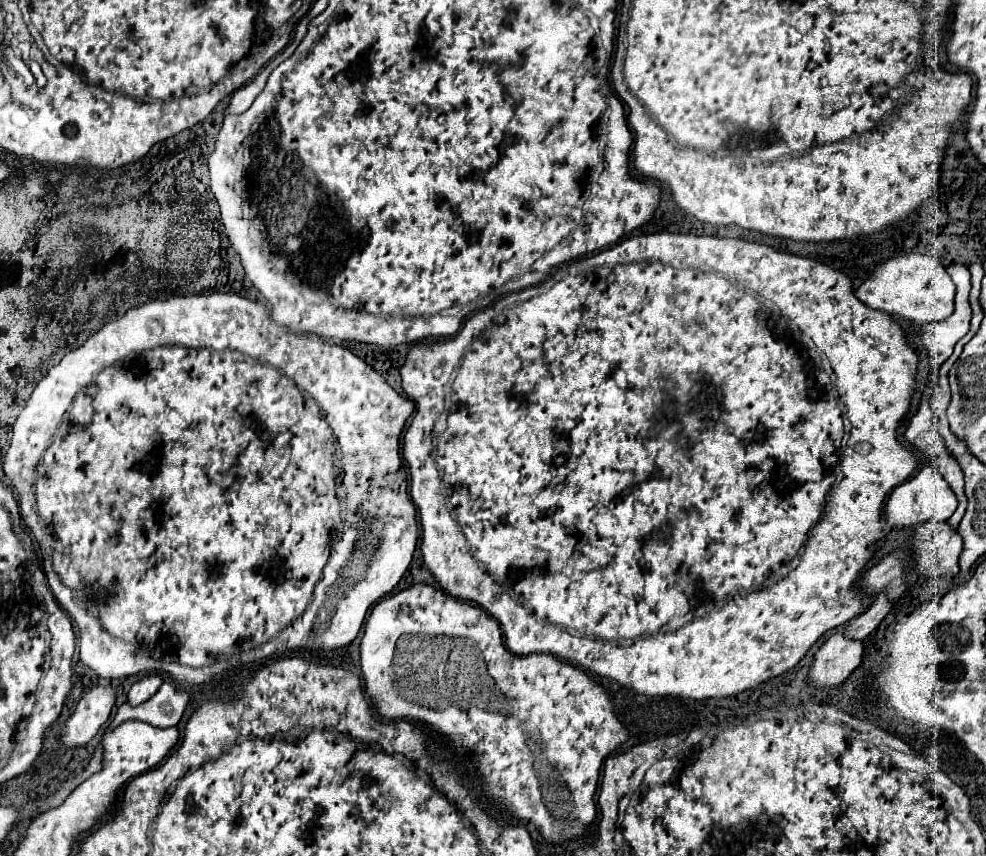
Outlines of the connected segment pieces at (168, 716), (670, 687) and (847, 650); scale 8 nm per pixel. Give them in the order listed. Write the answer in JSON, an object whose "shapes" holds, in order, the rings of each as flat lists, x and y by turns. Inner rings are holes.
{"shapes":[[[163,683,161,689,147,699,145,703,131,707,131,705,121,705,115,719,111,721,111,725,107,727,109,731,115,729,117,725,121,725,123,721,143,721,149,723,153,727,173,727,181,721,183,711,189,703,189,695,181,689,177,689,173,683]],[[703,223,703,225,715,229,717,233,697,235,697,233,675,233,675,231,665,231,665,229,653,231,653,233,639,233,624,239,623,243,614,245,613,249,606,249,592,255,593,259,591,260,579,260,571,263,572,265,568,268,557,268,560,271,550,275,544,282,519,292,509,293,505,298,500,298,485,309,479,310,465,321,455,337,445,339,445,341,435,341,435,343,413,345,409,355,407,355,405,365,401,369,403,391,411,399,415,399,415,405,417,405,417,413,415,413,409,429,405,431,402,443,403,457,409,466,410,497,411,501,415,503,415,507,419,509,419,517,421,517,423,561,433,571,439,585,453,597,463,597,465,601,473,601,473,603,481,605,497,623,501,623,501,629,506,638,506,646,513,653,527,655,527,653,549,653,551,651,555,657,565,659,571,665,577,665,577,667,591,671,595,675,615,679,623,687,631,687,637,693,643,693,643,695,649,695,649,697,671,695,671,697,685,697,685,699,709,699,709,697,737,695,741,691,747,691,751,687,761,685,767,679,779,677,787,669,795,667,807,655,807,651,829,629,835,629,835,627,843,625,845,621,853,619,855,615,859,615,863,611,863,603,861,603,861,591,855,583,859,581,857,579,859,571,865,567,865,563,871,559,871,555,879,549,879,545,885,537,885,519,883,519,885,499,889,497,889,493,897,485,907,481,917,467,917,459,897,441,897,427,899,427,901,417,909,409,909,401,911,401,913,387,915,387,915,373,917,373,917,355,907,345,901,327,887,313,875,311,875,309,867,307,865,303,861,303,855,297,855,291,851,287,851,279,847,275,839,273,837,269,827,267,827,265,823,265,815,259,799,257,799,255,793,255,793,253,779,253,773,247,767,247,767,237,773,236,767,236,735,225,722,226,711,225,711,223],[729,229,737,231,739,235,735,235,735,237,727,235],[469,543,471,543,473,555,469,553]],[[843,633,831,635,817,651,809,671,809,683,813,687,837,687,841,685,861,663,863,645,849,641]]]}

